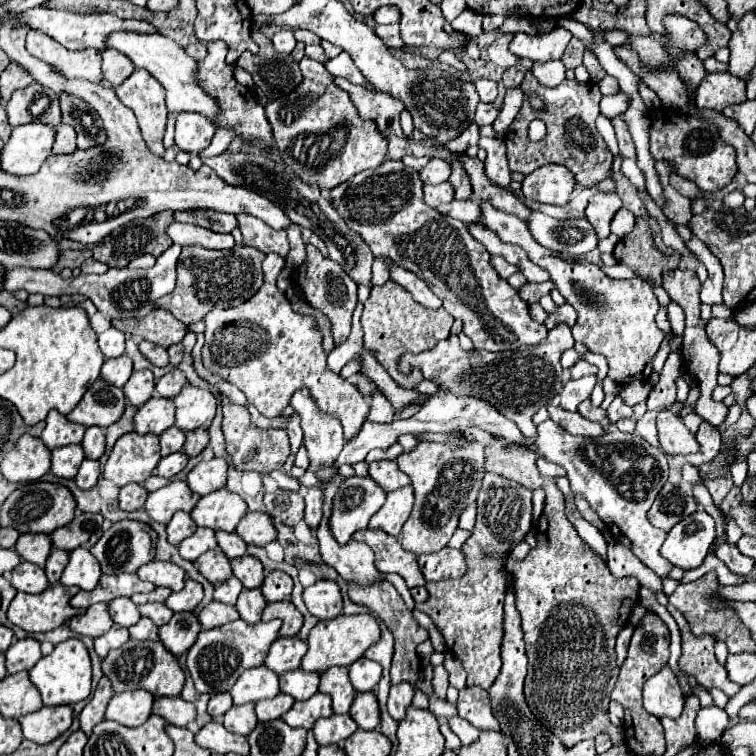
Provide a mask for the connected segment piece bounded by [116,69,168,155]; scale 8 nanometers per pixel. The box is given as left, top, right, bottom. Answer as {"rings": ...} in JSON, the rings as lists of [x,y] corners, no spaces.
{"rings":[[[134,69],[134,73],[116,87],[116,95],[128,109],[134,111],[146,147],[154,155],[164,155],[162,137],[166,131],[168,109],[164,103],[162,85],[150,77],[150,73]]]}

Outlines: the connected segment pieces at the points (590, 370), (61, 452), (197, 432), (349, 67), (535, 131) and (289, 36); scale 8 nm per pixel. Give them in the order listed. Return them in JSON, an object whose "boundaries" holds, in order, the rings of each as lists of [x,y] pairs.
{"boundaries":[[[[580,361],[580,363],[576,363],[570,369],[572,379],[579,379],[580,377],[584,377],[584,375],[596,375],[596,373],[598,373],[598,367],[596,365],[590,365],[586,361]]],[[[66,445],[52,451],[52,473],[62,479],[74,479],[80,463],[84,461],[84,451],[80,445]]],[[[194,429],[186,433],[186,443],[184,443],[184,453],[188,457],[196,457],[202,453],[202,449],[208,445],[208,431],[206,429]]],[[[342,51],[338,57],[330,59],[326,63],[328,73],[332,73],[334,77],[344,77],[350,83],[362,83],[366,89],[370,89],[370,85],[366,85],[366,81],[362,81],[362,73],[358,73],[358,69],[354,69],[354,63],[350,61],[350,55],[346,51]]],[[[534,119],[529,125],[528,128],[528,137],[532,141],[540,141],[542,137],[546,137],[546,125],[538,119]]],[[[290,29],[278,31],[272,37],[272,43],[274,43],[274,49],[278,49],[280,53],[292,53],[292,49],[296,47],[296,39],[294,39],[294,33]]]]}

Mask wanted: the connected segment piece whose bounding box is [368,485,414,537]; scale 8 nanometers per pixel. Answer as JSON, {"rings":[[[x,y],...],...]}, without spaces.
{"rings":[[[402,487],[396,489],[394,493],[386,495],[386,503],[382,505],[382,509],[372,517],[370,521],[370,529],[380,529],[392,537],[398,537],[402,531],[402,525],[406,523],[410,511],[414,505],[414,493],[412,487]]]}

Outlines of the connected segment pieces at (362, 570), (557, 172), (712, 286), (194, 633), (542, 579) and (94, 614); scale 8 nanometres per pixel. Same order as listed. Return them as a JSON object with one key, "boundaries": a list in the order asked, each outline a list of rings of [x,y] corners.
{"boundaries":[[[[336,477],[332,479],[332,483],[324,485],[324,517],[322,517],[322,525],[316,531],[320,541],[320,555],[322,561],[334,567],[344,581],[356,583],[360,587],[368,587],[384,581],[380,571],[374,567],[374,553],[370,553],[370,547],[358,541],[350,541],[350,545],[338,545],[334,537],[330,537],[330,525],[326,525],[326,521],[330,519],[332,499],[340,483],[342,479]]],[[[544,165],[522,181],[522,193],[528,201],[550,205],[566,205],[576,181],[574,175],[562,165]]],[[[692,237],[690,241],[686,241],[688,251],[708,269],[708,279],[702,283],[702,293],[700,299],[706,305],[724,305],[722,299],[722,265],[720,261],[710,253],[710,249],[706,249],[702,245],[702,241],[698,241],[698,237]]],[[[174,613],[172,619],[160,627],[158,635],[160,635],[162,645],[172,655],[180,657],[194,645],[200,629],[202,625],[194,613]]],[[[490,441],[484,451],[484,469],[488,473],[502,475],[510,481],[526,489],[542,487],[546,493],[546,505],[538,523],[536,541],[538,545],[528,553],[524,561],[512,561],[508,557],[508,571],[514,575],[516,589],[516,607],[522,617],[524,641],[526,641],[526,657],[528,657],[528,675],[524,683],[524,695],[538,717],[564,745],[576,745],[582,739],[594,739],[598,733],[610,735],[612,743],[622,743],[624,735],[616,729],[608,719],[610,693],[614,689],[618,677],[616,665],[616,635],[628,623],[634,605],[640,597],[640,581],[636,577],[618,579],[610,573],[608,565],[592,553],[592,549],[578,537],[574,525],[568,521],[564,513],[564,497],[554,481],[542,477],[536,469],[534,451],[524,445],[502,445],[498,441]]],[[[96,603],[86,609],[84,615],[76,615],[68,621],[70,629],[78,635],[88,635],[88,637],[98,637],[110,629],[112,621],[108,615],[108,605],[106,603]]]]}

